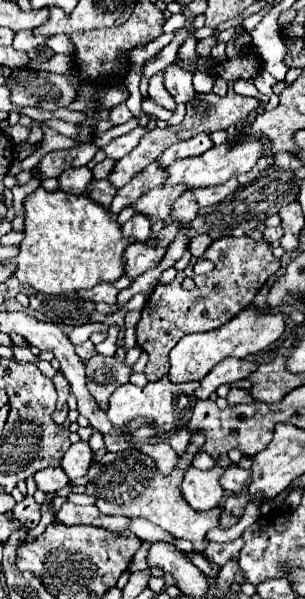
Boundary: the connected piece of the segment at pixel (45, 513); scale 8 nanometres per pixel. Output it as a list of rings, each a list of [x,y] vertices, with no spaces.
[[[48,493],[46,495],[46,499],[41,505],[42,516],[39,525],[36,529],[25,529],[25,531],[27,531],[27,535],[31,535],[31,537],[38,537],[45,531],[47,525],[55,521],[56,515],[47,506],[54,498],[54,493]]]

